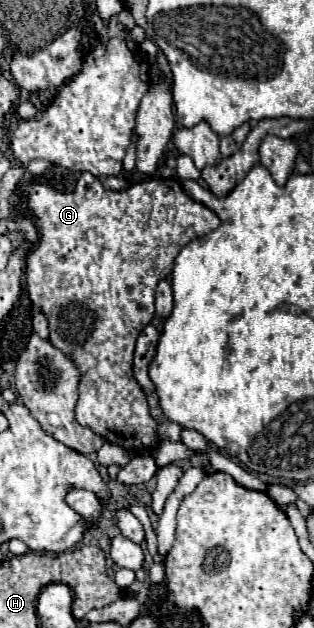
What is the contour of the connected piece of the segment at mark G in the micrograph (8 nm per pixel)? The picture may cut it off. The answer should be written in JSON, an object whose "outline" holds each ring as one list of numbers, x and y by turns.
{"outline":[[82,173,74,191,56,189,56,185,46,181,32,181,22,189,20,209,34,217,40,233,38,245,26,255,26,285,30,299,40,303,48,317,48,341,80,371,76,421,96,431,96,435,102,435,106,441,126,449,130,455,156,449,160,443,156,433,158,423,150,415,148,399,132,373,134,345,140,331,154,317,156,285,172,273,178,249,214,231,220,225,218,215,194,201,176,177,158,177,130,185,122,191,110,191,104,189,92,173]]}

